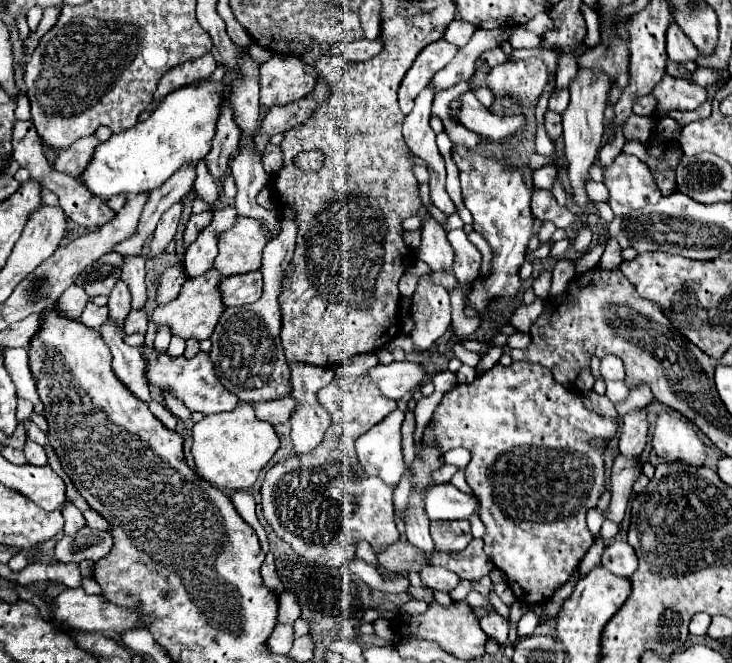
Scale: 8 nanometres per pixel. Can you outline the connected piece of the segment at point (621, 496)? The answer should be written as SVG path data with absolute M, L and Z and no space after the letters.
M618 457L614 461L614 467L612 467L612 475L610 475L610 481L612 481L612 499L608 503L608 509L604 513L604 517L616 525L622 523L624 519L624 511L628 507L628 501L630 501L630 495L632 495L632 483L636 481L640 473L640 467L638 467L638 459L626 459L626 457Z

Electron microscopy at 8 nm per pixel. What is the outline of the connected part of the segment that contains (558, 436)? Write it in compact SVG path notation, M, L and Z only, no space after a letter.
M514 361L510 367L498 363L472 383L454 385L436 407L424 433L426 445L442 453L456 447L470 451L472 459L466 467L466 483L480 501L480 519L486 525L484 551L504 571L520 603L536 605L548 601L570 579L594 543L594 535L586 527L586 511L596 507L604 491L604 457L588 441L596 437L610 439L616 431L618 425L614 419L584 407L578 389L562 387L550 369L526 361Z

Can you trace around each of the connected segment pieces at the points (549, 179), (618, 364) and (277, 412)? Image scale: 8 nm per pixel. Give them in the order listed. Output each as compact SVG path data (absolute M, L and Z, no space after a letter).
M544 165L534 171L534 189L552 191L554 181L556 181L556 167L554 165Z
M606 355L602 357L600 361L600 373L602 377L608 381L608 379L624 379L624 367L622 367L622 361L616 359L614 355Z
M286 397L286 399L274 399L270 403L250 403L254 407L254 413L258 415L258 419L270 423L270 425L278 425L288 421L290 411L294 409L294 399Z

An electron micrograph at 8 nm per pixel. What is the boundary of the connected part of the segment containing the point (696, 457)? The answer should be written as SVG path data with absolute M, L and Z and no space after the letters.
M676 411L658 413L652 427L652 445L658 457L668 461L684 461L688 465L704 465L704 443L698 439L694 425Z

